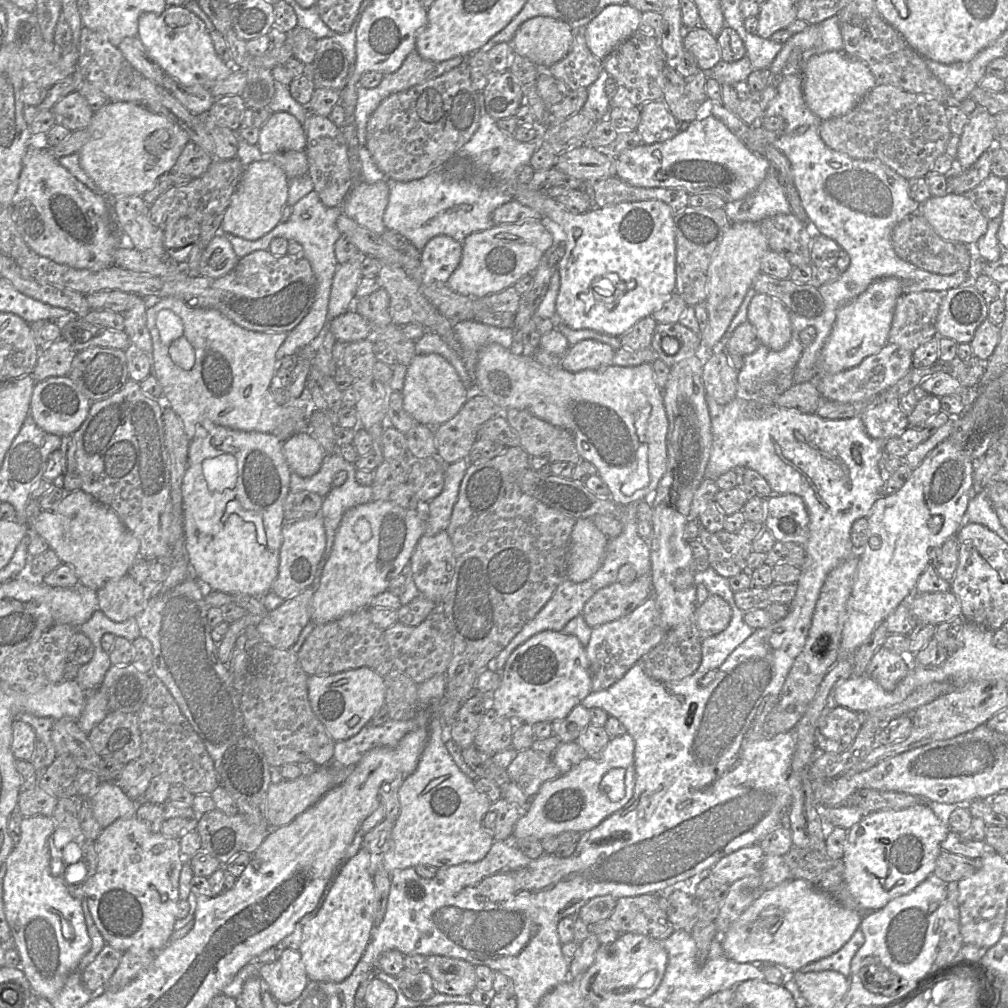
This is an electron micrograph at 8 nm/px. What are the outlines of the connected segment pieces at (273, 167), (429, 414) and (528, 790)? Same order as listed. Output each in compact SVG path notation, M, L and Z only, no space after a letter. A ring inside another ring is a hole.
M269 159L249 164L224 212L222 224L216 234L229 233L240 238L254 241L260 239L281 220L282 210L287 205L289 178L282 168Z
M439 354L416 355L406 369L403 407L414 420L436 428L455 416L467 401L467 388L456 369Z
M532 748L519 751L507 772L511 782L529 796L536 795L544 783L556 779L560 774L552 756Z

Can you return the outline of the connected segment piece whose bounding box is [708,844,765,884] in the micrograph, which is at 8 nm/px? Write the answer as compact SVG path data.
M760 844L747 846L720 859L708 874L721 882L732 884L743 877L758 875L764 856Z

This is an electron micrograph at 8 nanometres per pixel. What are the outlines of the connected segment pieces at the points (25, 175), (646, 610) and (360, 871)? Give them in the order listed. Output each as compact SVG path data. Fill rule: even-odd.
M27 148L10 212L18 232L39 256L75 269L98 271L114 265L114 254L121 248L121 232L115 224L108 197L94 193L78 181L58 162L58 158L49 153L48 148Z
M654 596L649 597L630 614L592 628L591 638L585 647L592 692L605 690L619 681L634 664L661 642L668 631Z
M361 848L334 877L323 906L303 926L299 948L309 980L340 983L351 975L366 950L376 923L376 892L369 853Z

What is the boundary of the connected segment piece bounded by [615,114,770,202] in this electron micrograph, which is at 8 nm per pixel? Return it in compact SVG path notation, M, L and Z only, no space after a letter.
M712 114L697 118L675 137L643 144L615 157L616 177L638 187L682 188L689 194L711 193L726 202L743 199L765 179L770 162L752 152L727 126Z

